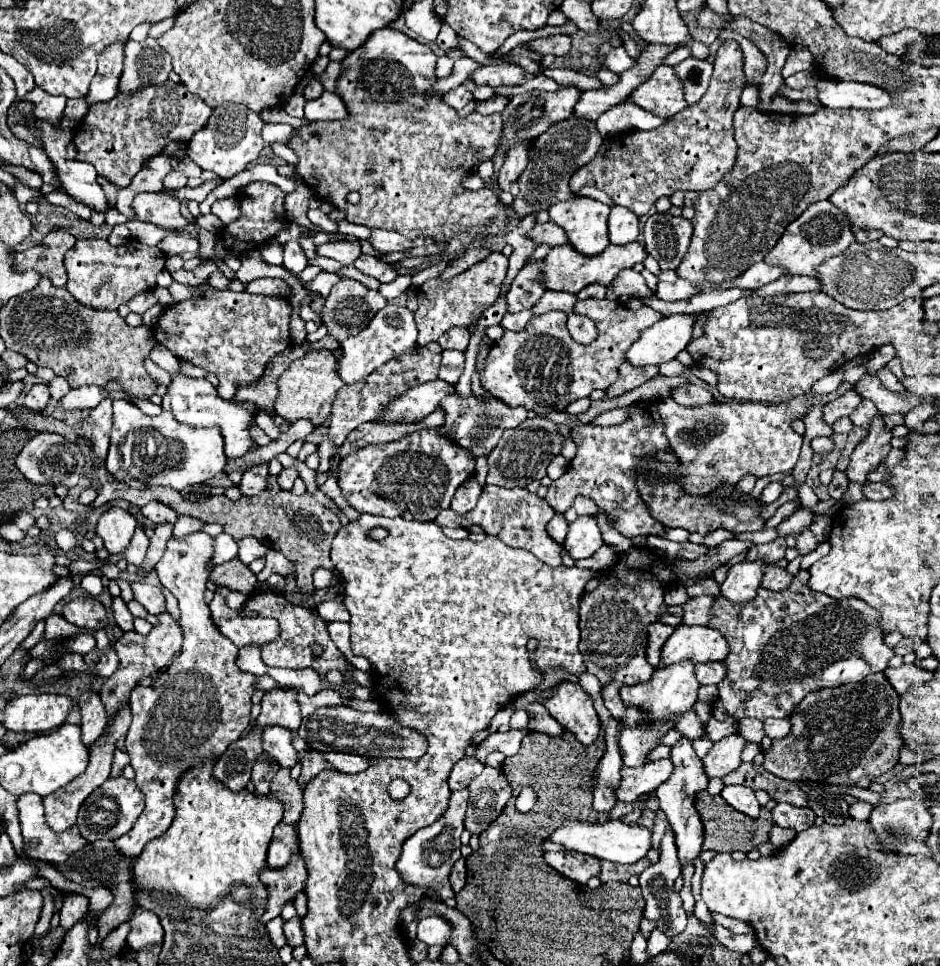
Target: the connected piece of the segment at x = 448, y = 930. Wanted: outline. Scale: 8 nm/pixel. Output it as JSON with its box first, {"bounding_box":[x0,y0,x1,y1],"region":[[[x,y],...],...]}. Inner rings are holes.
{"bounding_box":[417,915,453,949],"region":[[[433,915],[426,917],[417,923],[417,939],[425,945],[439,945],[441,949],[451,945],[453,937],[453,925],[449,921],[443,921],[443,917]]]}

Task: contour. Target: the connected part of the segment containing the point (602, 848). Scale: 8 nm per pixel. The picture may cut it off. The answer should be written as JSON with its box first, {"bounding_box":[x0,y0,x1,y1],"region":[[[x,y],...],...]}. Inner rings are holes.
{"bounding_box":[547,819,651,863],"region":[[[565,819],[553,833],[549,833],[547,841],[561,845],[571,853],[585,853],[597,859],[607,859],[613,863],[635,863],[647,855],[651,849],[651,831],[639,825],[627,825],[621,821],[605,821],[605,823],[587,823],[579,819]]]}

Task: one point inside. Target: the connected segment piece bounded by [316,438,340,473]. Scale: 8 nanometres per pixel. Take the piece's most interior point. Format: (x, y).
(326, 449)

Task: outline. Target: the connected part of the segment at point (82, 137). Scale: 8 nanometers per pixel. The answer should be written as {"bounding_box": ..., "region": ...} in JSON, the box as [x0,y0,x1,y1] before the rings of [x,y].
{"bounding_box":[73,81,211,187],"region":[[[165,81],[163,85],[145,85],[139,93],[117,93],[111,101],[91,105],[87,117],[79,125],[73,143],[77,145],[77,161],[93,163],[99,175],[105,175],[119,187],[129,187],[131,179],[141,171],[143,163],[159,155],[169,141],[189,141],[205,127],[211,107],[187,91],[183,83]]]}

